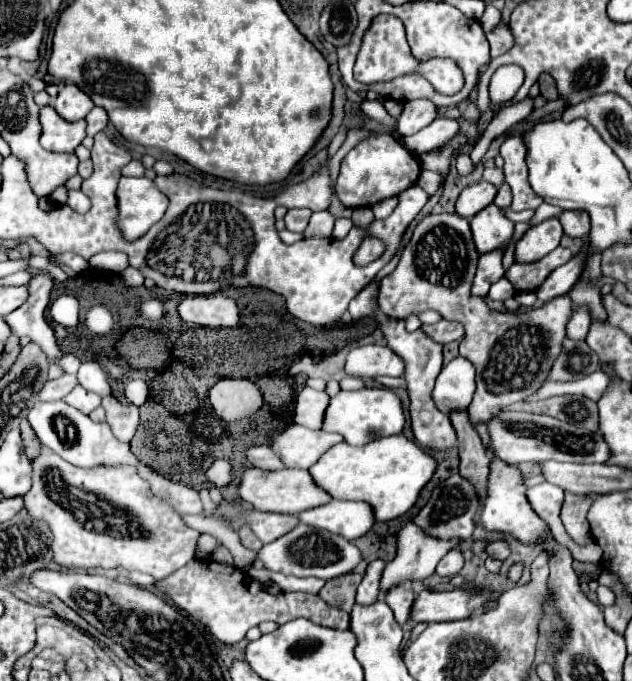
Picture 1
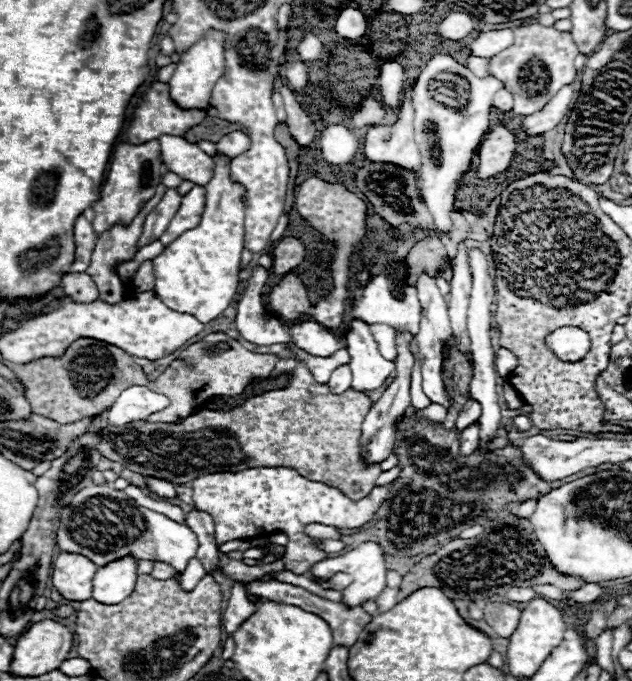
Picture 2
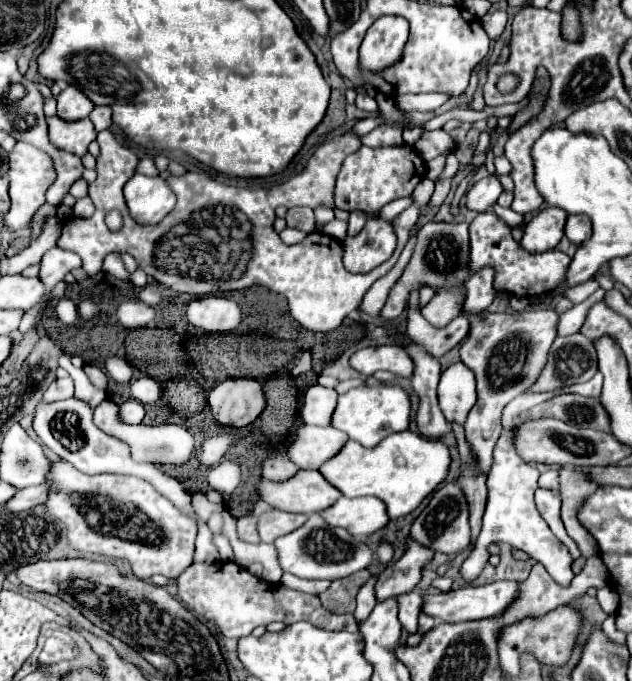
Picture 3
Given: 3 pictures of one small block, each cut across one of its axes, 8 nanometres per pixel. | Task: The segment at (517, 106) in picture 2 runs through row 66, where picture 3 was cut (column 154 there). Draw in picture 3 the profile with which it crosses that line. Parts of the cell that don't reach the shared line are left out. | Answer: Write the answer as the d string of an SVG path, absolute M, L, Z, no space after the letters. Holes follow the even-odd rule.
M54 462L48 480L54 484L46 508L66 524L72 548L128 560L138 578L162 574L174 580L194 562L196 522L158 494L146 480L114 474L86 476L68 462Z

